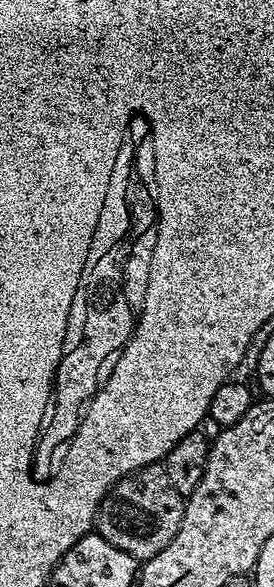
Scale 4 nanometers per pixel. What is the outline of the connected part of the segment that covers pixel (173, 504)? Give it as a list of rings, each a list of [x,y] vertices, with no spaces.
[[[165,465],[145,466],[130,473],[126,478],[106,491],[106,498],[96,513],[96,532],[108,544],[128,552],[128,556],[139,560],[154,558],[176,536],[186,513],[186,498],[168,480]]]

